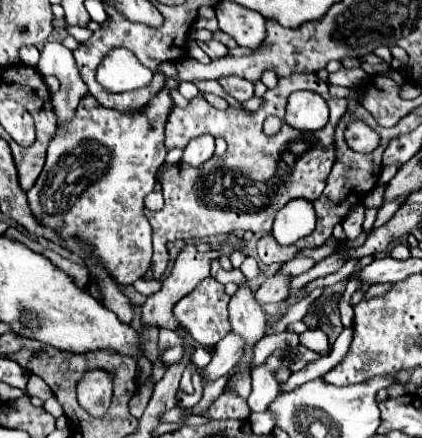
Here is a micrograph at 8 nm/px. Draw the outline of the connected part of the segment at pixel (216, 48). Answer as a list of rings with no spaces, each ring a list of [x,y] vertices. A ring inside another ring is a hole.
[[[211,39],[211,41],[207,41],[207,43],[201,43],[201,41],[199,41],[199,47],[201,47],[211,59],[219,59],[219,57],[225,57],[225,55],[229,53],[229,49],[227,49],[223,43],[215,41],[215,39]]]

